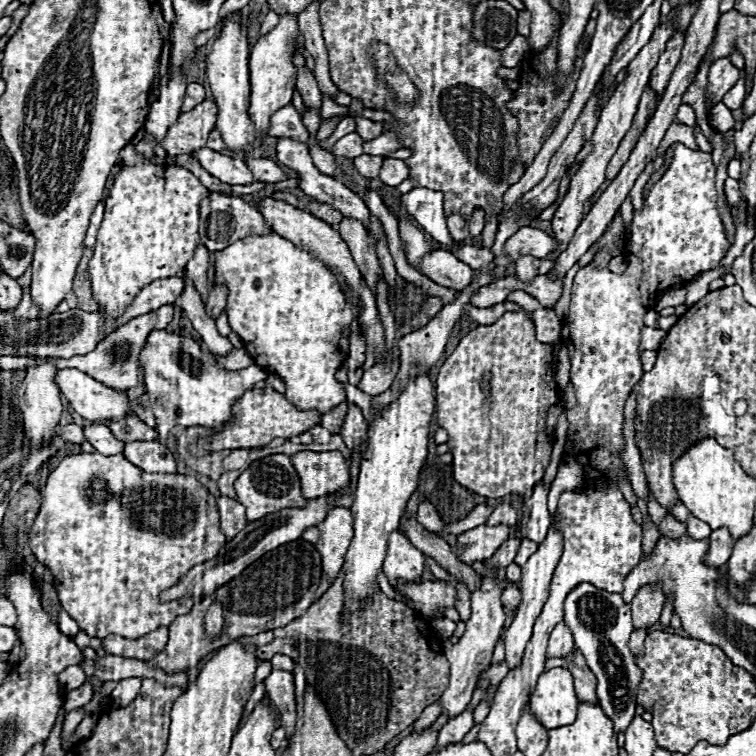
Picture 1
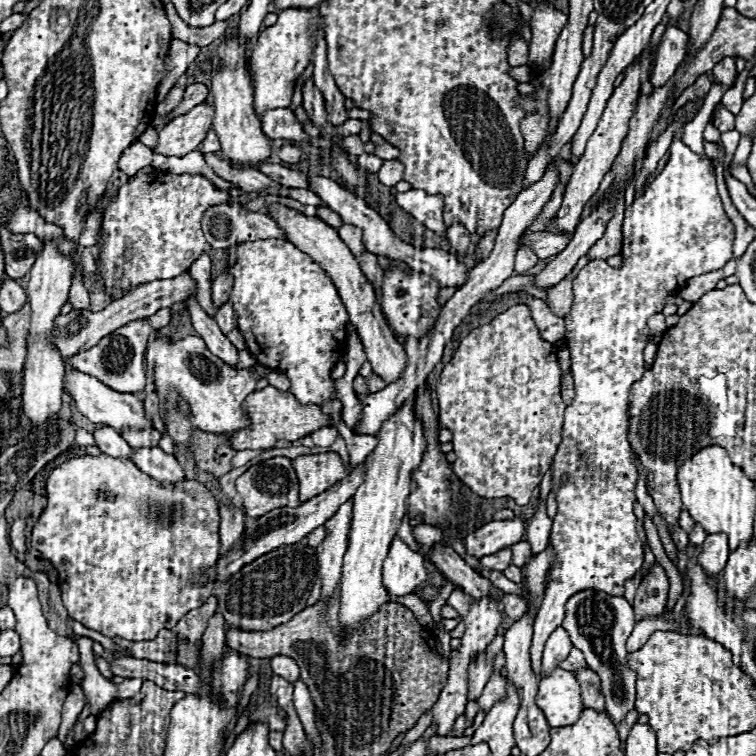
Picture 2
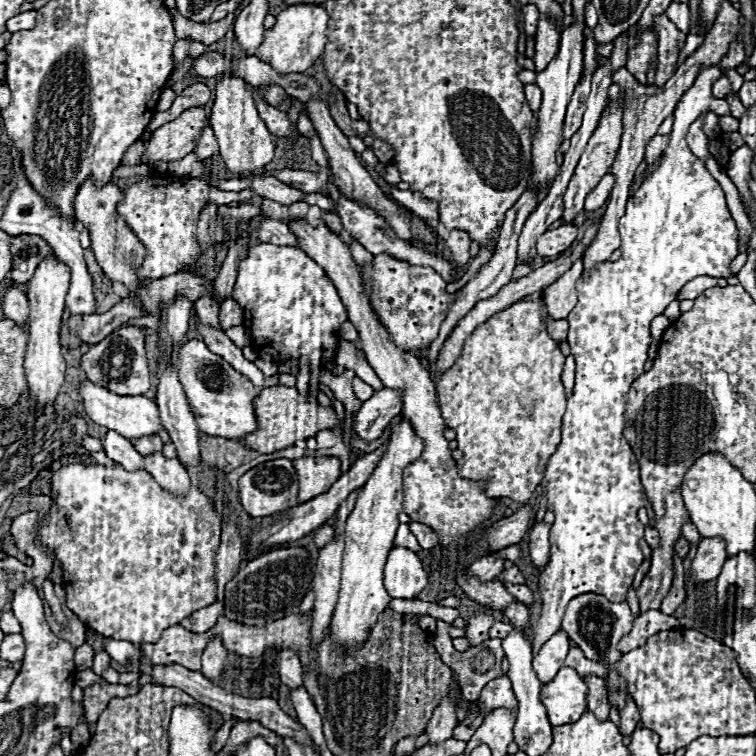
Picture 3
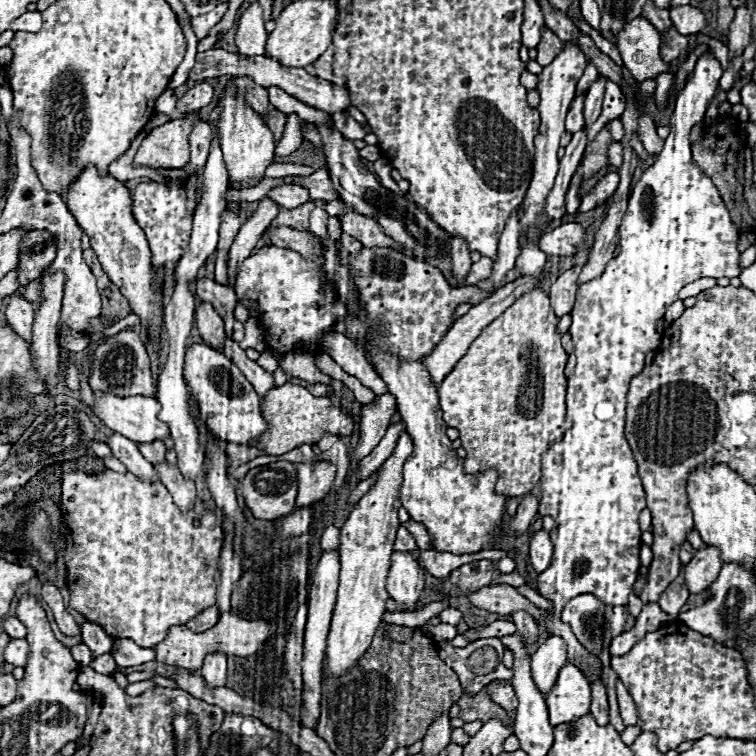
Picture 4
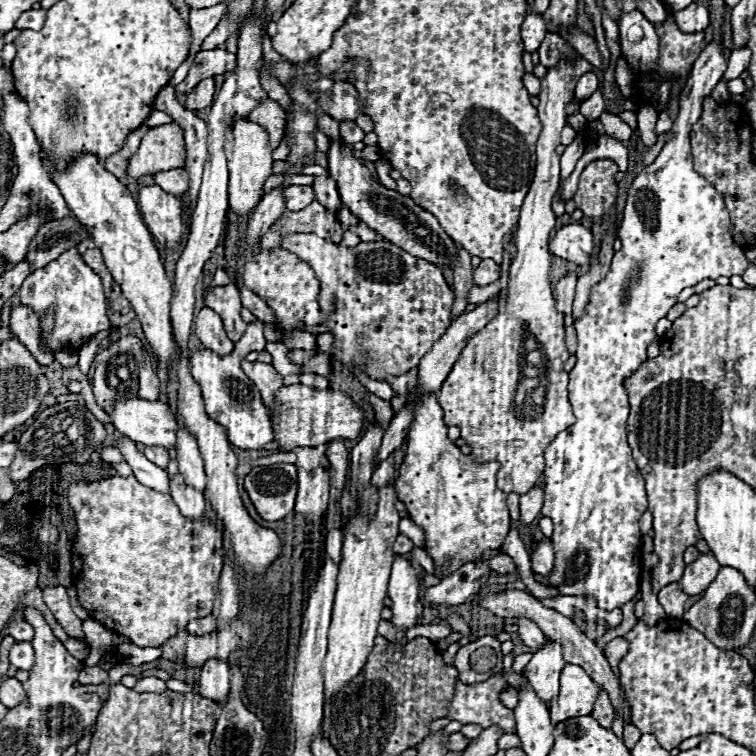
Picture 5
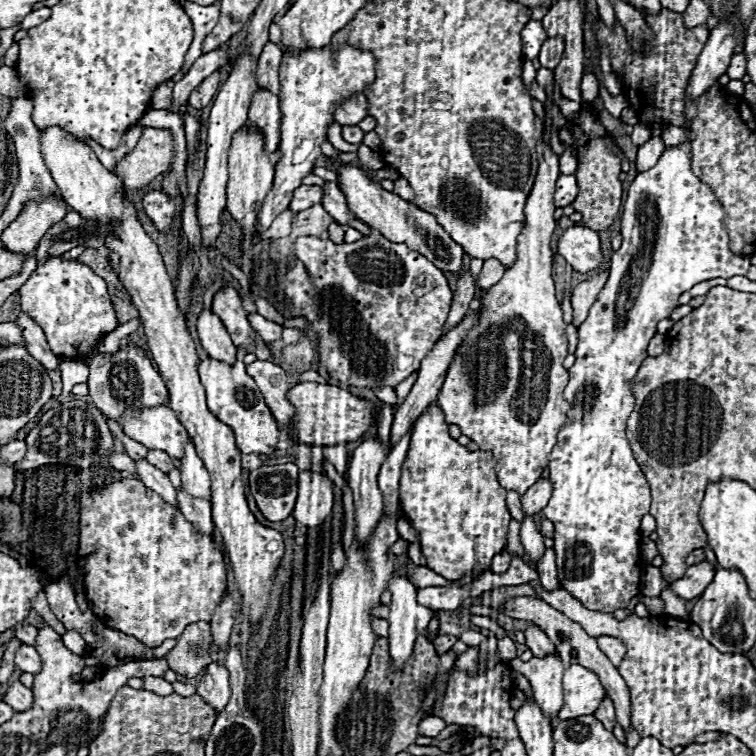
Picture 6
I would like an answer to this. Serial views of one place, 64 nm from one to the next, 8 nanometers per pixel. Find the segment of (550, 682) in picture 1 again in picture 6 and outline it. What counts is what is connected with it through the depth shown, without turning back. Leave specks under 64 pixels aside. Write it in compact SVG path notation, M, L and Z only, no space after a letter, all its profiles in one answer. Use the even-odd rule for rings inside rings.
M570 664L564 670L564 704L554 722L576 716L590 716L596 712L600 700L606 696L598 676L580 664Z

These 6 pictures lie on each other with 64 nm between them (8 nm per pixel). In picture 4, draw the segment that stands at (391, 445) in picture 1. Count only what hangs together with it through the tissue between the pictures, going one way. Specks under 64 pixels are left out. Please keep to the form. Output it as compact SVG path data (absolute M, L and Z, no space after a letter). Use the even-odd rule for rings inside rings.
M402 432L398 442L396 442L396 448L394 448L392 456L380 466L376 482L360 498L360 502L354 506L348 520L340 528L340 562L342 562L342 570L340 570L338 602L336 602L336 608L334 608L332 626L330 626L330 634L328 634L328 648L326 648L328 676L340 676L340 672L348 672L348 668L352 668L352 664L356 664L356 660L368 650L368 646L372 642L372 636L374 636L374 632L376 632L376 628L378 628L378 624L382 620L382 614L386 612L386 600L390 596L388 596L386 588L384 588L384 584L386 584L386 574L388 574L388 556L394 552L392 544L394 544L394 538L396 538L396 530L400 526L398 508L402 506L400 504L402 466L412 456L412 452L414 452L414 442L408 436L408 432Z

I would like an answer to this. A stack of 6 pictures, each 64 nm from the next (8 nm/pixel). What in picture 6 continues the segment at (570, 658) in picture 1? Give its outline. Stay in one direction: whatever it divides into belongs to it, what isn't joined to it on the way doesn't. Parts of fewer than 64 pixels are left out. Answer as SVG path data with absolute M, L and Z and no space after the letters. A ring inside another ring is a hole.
M604 698L598 706L598 710L594 712L594 718L598 718L606 730L612 730L616 726L616 714L614 714L614 706L610 698Z

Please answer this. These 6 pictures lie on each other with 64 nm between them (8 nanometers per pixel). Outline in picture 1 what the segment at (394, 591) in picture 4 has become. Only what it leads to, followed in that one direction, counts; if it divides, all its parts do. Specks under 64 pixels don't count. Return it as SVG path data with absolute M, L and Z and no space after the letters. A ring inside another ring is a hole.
M400 532L388 536L388 554L384 558L384 574L390 584L396 580L420 580L424 572L424 554Z

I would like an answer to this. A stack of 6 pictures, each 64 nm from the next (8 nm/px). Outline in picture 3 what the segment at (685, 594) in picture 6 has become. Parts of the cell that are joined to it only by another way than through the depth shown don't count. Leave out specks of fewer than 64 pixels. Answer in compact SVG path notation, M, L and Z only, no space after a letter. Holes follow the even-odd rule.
M702 538L698 544L696 558L692 560L692 580L694 584L704 584L720 574L728 554L722 538Z

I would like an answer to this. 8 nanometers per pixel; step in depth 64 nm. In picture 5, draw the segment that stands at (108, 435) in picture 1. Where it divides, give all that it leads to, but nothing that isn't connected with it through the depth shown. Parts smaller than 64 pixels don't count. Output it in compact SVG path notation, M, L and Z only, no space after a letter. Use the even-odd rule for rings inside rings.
M120 436L116 440L116 448L120 450L120 454L124 456L124 460L128 462L128 466L132 468L136 480L148 488L156 488L156 492L170 492L168 486L168 474L166 470L154 466L150 460L144 458L144 454L136 448L136 444L132 440L128 440L126 436Z

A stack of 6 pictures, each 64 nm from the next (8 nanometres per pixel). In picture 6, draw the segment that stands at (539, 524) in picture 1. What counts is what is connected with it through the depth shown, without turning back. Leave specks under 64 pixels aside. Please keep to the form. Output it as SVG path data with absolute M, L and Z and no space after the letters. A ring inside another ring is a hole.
M546 548L542 558L536 562L536 572L540 576L540 584L546 588L546 590L554 590L554 588L560 588L558 584L558 578L556 578L556 562L554 562L554 550L552 548Z

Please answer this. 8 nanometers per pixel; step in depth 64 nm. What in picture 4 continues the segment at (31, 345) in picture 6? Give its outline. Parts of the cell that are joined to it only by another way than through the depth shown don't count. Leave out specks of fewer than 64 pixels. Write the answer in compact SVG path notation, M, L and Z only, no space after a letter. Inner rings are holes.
M20 294L10 296L8 306L6 306L6 320L8 320L8 324L12 324L12 328L16 330L18 336L22 336L26 342L30 342L34 308L24 296L20 296Z

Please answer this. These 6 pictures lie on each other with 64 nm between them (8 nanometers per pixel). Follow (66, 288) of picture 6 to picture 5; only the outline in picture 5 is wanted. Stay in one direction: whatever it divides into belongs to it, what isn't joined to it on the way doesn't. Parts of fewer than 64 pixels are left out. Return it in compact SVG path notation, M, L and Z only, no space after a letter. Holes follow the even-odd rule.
M76 248L64 250L56 262L50 262L48 266L36 270L30 278L26 278L18 296L20 302L28 304L38 316L42 316L50 306L56 310L56 324L50 336L52 350L74 350L86 344L96 332L110 328L110 320L106 318L106 298L102 282L92 272L92 268L86 266Z

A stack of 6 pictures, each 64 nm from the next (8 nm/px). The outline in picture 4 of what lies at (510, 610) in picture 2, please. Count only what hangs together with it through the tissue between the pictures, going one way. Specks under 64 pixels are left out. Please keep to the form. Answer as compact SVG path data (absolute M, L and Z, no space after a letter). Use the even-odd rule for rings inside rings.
M524 610L514 612L514 614L512 614L512 622L516 624L518 634L520 634L520 636L524 636L526 644L532 644L532 642L536 642L536 640L538 640L538 636L540 636L538 624L534 622L534 618L532 618L528 612L524 612Z

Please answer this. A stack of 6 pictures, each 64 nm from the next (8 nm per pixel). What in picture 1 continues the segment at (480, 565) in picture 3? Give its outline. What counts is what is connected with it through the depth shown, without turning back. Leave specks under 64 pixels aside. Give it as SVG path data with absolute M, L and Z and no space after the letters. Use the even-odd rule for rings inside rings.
M510 538L510 540L506 540L498 550L496 550L496 554L490 558L490 560L486 560L484 564L496 564L496 566L508 566L508 564L512 564L514 562L514 556L518 554L518 548L520 548L520 542L522 542L524 538Z

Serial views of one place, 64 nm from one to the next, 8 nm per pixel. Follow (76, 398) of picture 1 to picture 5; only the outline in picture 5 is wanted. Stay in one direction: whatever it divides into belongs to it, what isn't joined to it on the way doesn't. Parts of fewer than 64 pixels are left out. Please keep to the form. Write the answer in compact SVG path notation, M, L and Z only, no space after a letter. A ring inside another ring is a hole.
M142 398L116 400L106 412L116 432L144 446L176 446L176 422L172 420L164 402L150 402Z

